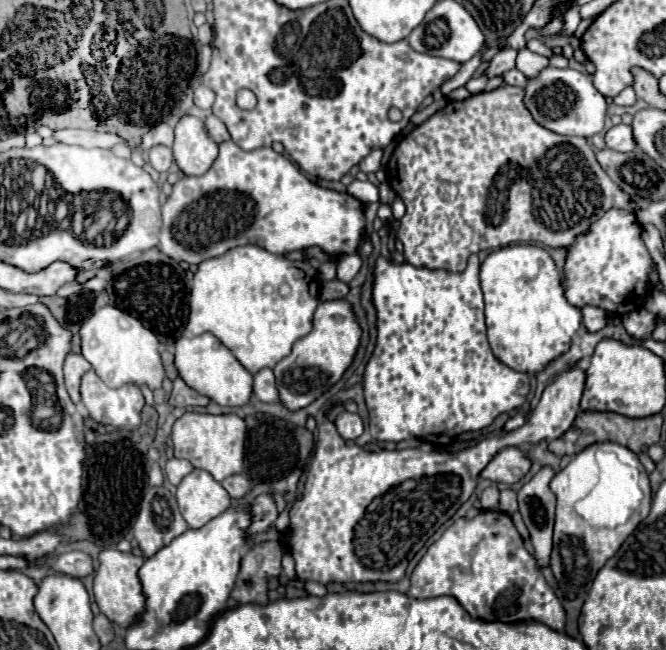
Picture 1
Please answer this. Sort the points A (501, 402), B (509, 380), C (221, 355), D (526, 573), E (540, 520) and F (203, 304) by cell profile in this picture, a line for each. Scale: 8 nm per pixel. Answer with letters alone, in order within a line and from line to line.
A B
C
D
E
F

